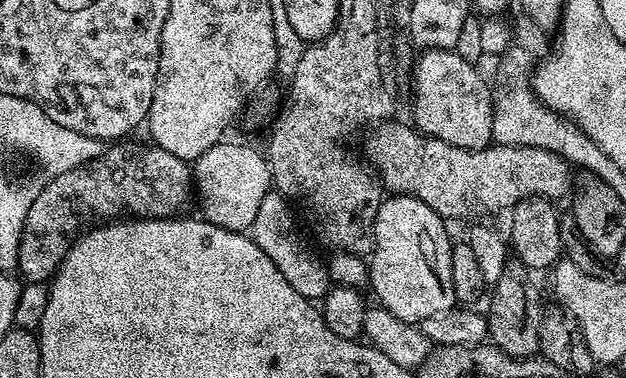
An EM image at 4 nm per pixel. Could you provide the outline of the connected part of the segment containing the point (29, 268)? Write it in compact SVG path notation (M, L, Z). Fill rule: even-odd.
M129 142L110 143L83 166L46 179L46 184L30 199L16 267L28 283L45 282L52 277L82 231L81 220L85 226L110 218L168 220L180 217L185 204L194 203L194 173L186 161L167 154L167 150L152 142L125 143Z

